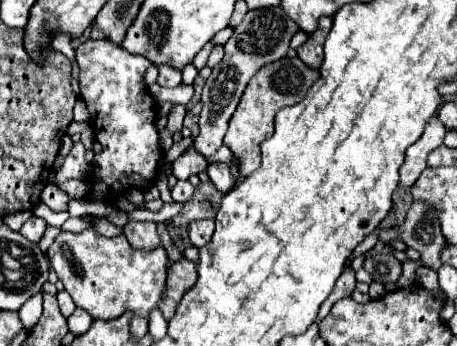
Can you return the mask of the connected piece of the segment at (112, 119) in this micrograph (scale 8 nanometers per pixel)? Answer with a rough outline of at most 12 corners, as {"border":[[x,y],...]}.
{"border":[[105,39],[77,47],[103,151],[93,199],[157,177],[153,63]]}

